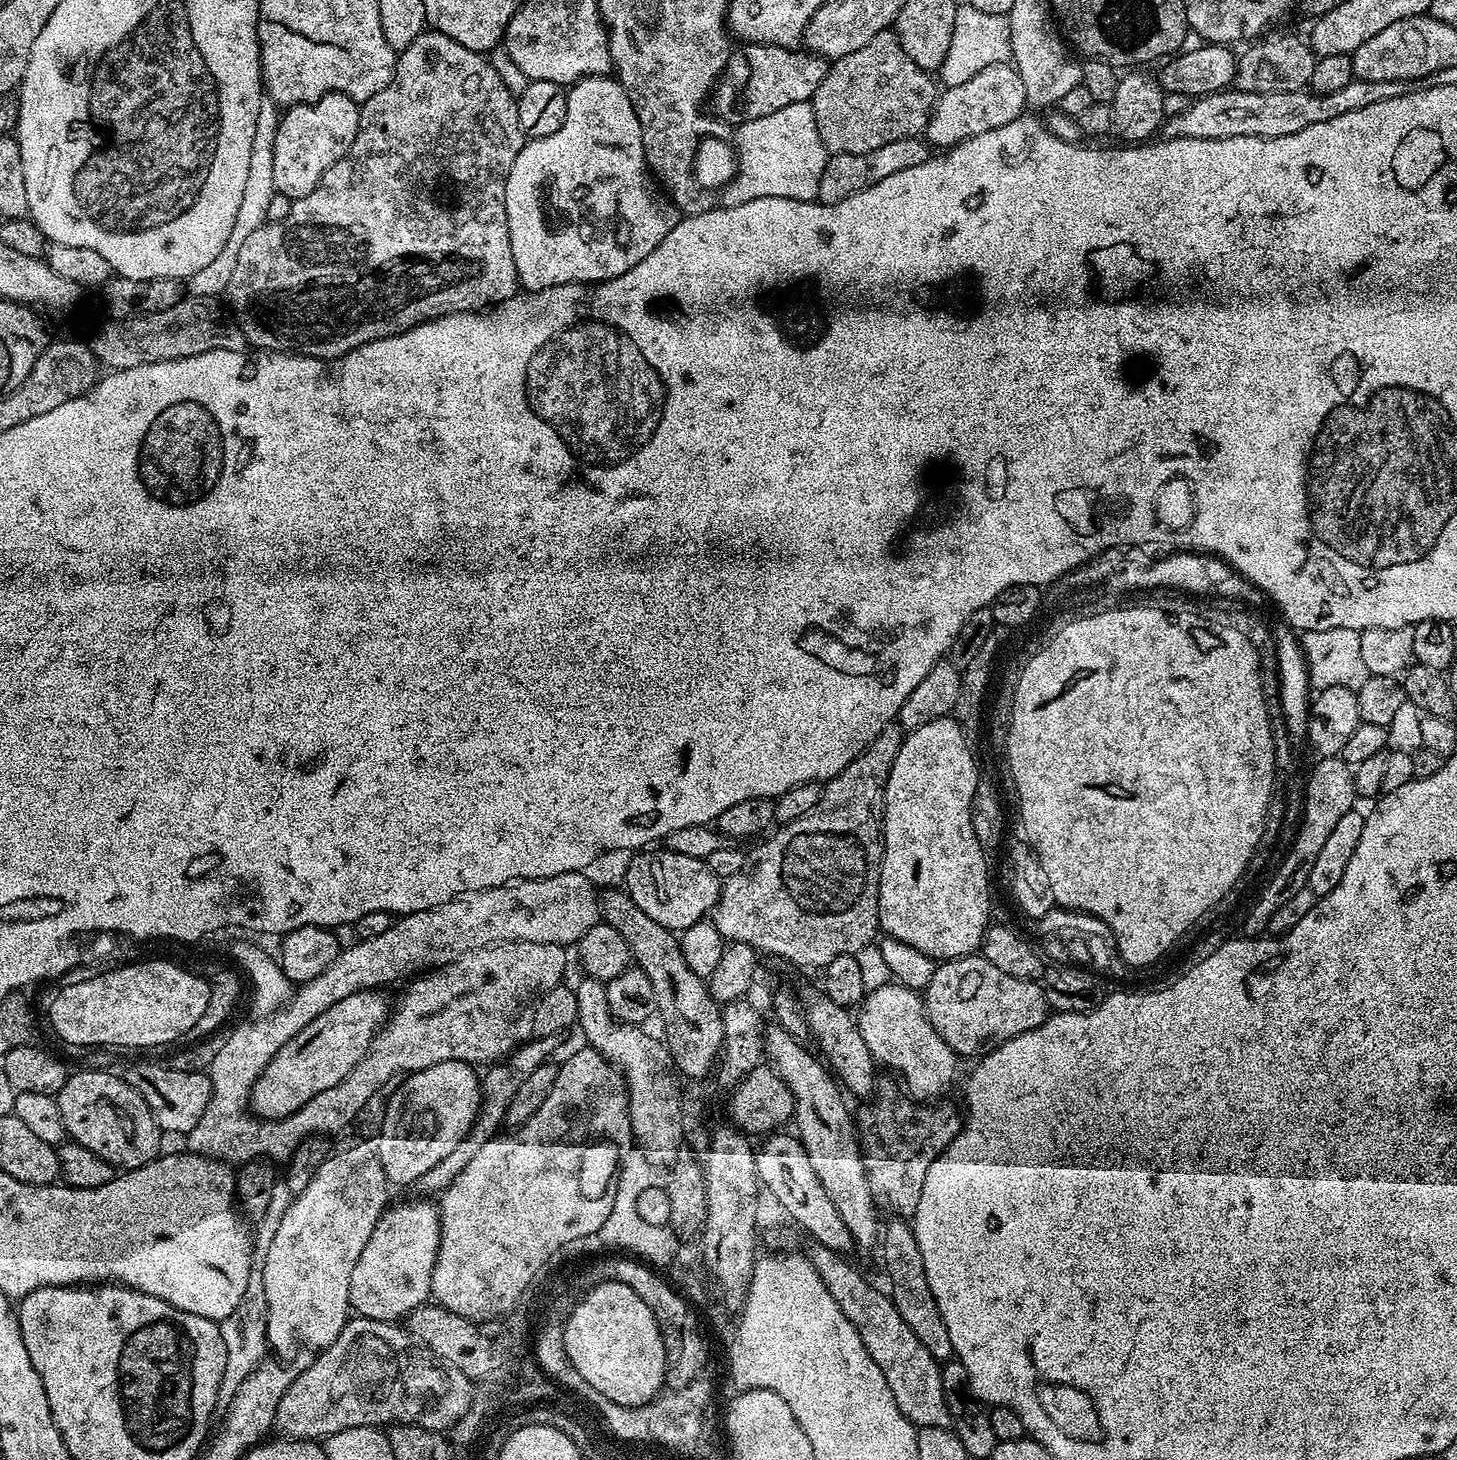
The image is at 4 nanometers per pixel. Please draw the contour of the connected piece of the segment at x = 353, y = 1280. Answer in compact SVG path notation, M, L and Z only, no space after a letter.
M412 1199L416 1200L402 1204L398 1208L391 1207L385 1212L378 1226L374 1226L370 1242L362 1246L362 1254L354 1266L354 1274L350 1274L350 1302L352 1308L361 1316L400 1322L431 1297L432 1275L440 1245L440 1209L431 1199Z

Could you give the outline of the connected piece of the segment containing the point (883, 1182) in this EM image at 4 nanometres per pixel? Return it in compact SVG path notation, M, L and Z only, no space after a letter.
M903 1091L900 1092L873 1095L871 1099L864 1102L869 1104L862 1105L860 1112L858 1108L854 1119L873 1200L883 1211L885 1208L886 1211L892 1212L888 1214L893 1217L910 1218L918 1210L918 1198L922 1198L922 1182L926 1182L926 1170L930 1170L930 1162L934 1162L936 1157L942 1155L950 1146L952 1139L960 1133L962 1116L948 1104L942 1105L941 1108L927 1108L924 1105L927 1103L917 1102Z

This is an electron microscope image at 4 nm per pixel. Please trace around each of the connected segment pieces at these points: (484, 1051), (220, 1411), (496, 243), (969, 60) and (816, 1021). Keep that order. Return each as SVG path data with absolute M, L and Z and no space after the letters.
M502 940L489 944L486 948L475 948L462 958L429 971L423 978L413 979L409 983L413 984L401 994L400 1001L397 1004L395 1001L388 1022L376 1035L372 1048L364 1055L362 1062L354 1066L352 1073L342 1082L338 1082L338 1086L330 1086L330 1090L322 1090L322 1094L314 1094L314 1098L310 1098L310 1102L306 1102L306 1106L302 1106L294 1114L265 1123L264 1128L258 1130L256 1137L239 1137L237 1133L232 1133L228 1138L209 1138L201 1127L190 1130L186 1134L187 1151L225 1162L233 1162L232 1160L245 1162L257 1158L287 1162L292 1159L297 1146L309 1136L342 1131L371 1102L372 1095L387 1080L394 1079L399 1072L404 1072L403 1074L421 1072L424 1068L434 1066L438 1062L451 1060L464 1060L473 1066L481 1066L480 1064L488 1066L505 1059L514 1048L512 1019L519 1014L520 1004L549 992L565 979L564 967L568 964L568 956L564 952L567 951L559 944Z
M254 1278L247 1284L246 1294L243 1295L237 1310L234 1310L234 1314L230 1314L230 1317L222 1320L219 1325L222 1342L226 1347L226 1365L219 1383L218 1398L215 1399L215 1415L222 1418L233 1402L238 1388L242 1386L242 1382L263 1363L264 1354L268 1352L268 1307L264 1283L261 1279Z
M425 30L404 52L399 53L396 72L386 90L378 90L374 98L360 104L358 134L350 150L302 198L292 201L290 214L282 221L268 221L258 226L254 234L246 237L238 249L238 263L234 265L234 274L230 277L230 286L226 293L227 307L232 307L231 315L239 321L242 334L246 334L249 345L256 350L270 352L291 352L298 356L313 356L319 360L336 360L350 350L378 338L390 338L402 334L427 320L436 320L439 316L449 316L455 312L479 312L501 304L506 298L516 295L518 281L514 254L510 250L510 230L506 222L506 178L514 158L523 150L526 137L518 122L516 109L517 97L502 82L498 70L494 70L487 55L466 50L454 38L435 30Z
M970 2L961 3L954 14L954 35L950 38L950 50L946 50L946 58L938 69L939 83L944 88L962 86L962 82L970 82L974 74L982 74L986 66L1006 64L1011 60L1011 36L1007 15L986 14L986 10L978 10Z
M823 990L808 992L802 996L802 1011L807 1031L810 1036L812 1032L817 1046L820 1047L819 1055L823 1063L834 1073L835 1079L849 1093L852 1091L856 1096L867 1097L873 1091L871 1088L876 1080L875 1070L878 1070L878 1065L872 1059L872 1052L866 1050L866 1042L862 1042L860 1027L856 1025L853 1013L838 1006L838 1002L830 1002Z

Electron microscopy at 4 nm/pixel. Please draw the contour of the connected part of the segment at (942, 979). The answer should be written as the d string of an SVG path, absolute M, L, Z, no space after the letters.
M982 954L962 956L959 960L945 960L936 966L929 984L922 990L922 999L924 1012L934 1030L938 1030L946 1046L953 1048L960 1058L976 1058L985 1052L992 1052L1010 1038L1020 1038L1022 1034L1026 1034L1026 1030L1042 1026L1042 1022L1050 1015L1044 989L1037 981L1010 978L1010 974L1002 974L998 966L990 966L990 962Z

